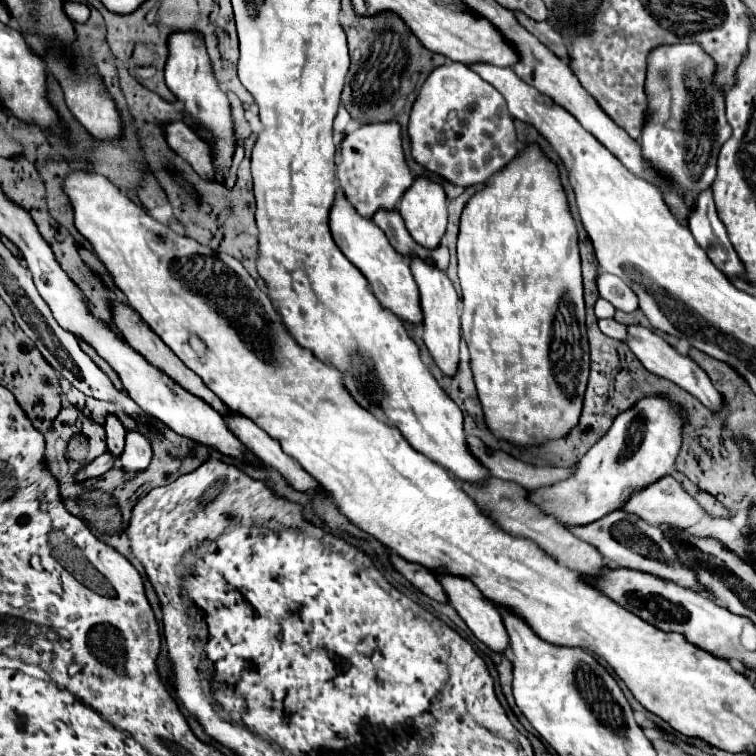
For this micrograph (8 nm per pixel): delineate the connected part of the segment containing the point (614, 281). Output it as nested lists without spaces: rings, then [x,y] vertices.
[[[603,272],[597,280],[597,286],[599,286],[601,298],[609,300],[617,310],[635,312],[639,308],[639,300],[637,300],[635,292],[621,278]]]

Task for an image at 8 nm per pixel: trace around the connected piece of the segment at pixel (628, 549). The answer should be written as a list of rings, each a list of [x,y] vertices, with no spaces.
[[[617,510],[589,526],[573,526],[571,532],[577,538],[593,544],[607,560],[615,562],[619,568],[641,570],[645,574],[665,578],[665,582],[677,582],[679,586],[685,586],[689,590],[711,594],[709,590],[705,590],[705,586],[697,586],[697,578],[693,578],[693,572],[689,572],[689,570],[685,572],[685,566],[681,566],[681,562],[677,562],[677,550],[673,548],[669,538],[665,538],[663,530],[659,526],[647,524],[645,520],[637,518],[635,514]]]

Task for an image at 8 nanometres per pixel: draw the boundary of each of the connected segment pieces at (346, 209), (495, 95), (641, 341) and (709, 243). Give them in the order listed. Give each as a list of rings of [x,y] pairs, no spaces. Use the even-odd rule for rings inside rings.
[[[341,190],[337,192],[337,200],[331,210],[329,224],[331,224],[333,240],[337,242],[339,250],[363,272],[363,276],[369,280],[369,286],[371,286],[373,294],[377,296],[377,300],[381,302],[381,306],[387,308],[389,312],[393,312],[397,318],[419,326],[423,322],[423,314],[421,314],[421,306],[419,306],[421,304],[419,290],[413,280],[409,260],[403,258],[401,254],[397,254],[397,250],[389,244],[385,232],[379,226],[375,226],[373,220],[361,218],[357,214],[357,210],[353,210],[353,206],[347,202],[347,198]]]
[[[461,62],[435,68],[409,114],[411,156],[425,170],[467,188],[485,184],[517,154],[517,132],[503,96]]]
[[[630,325],[629,328],[627,328],[625,344],[631,348],[631,352],[639,358],[639,362],[641,362],[651,374],[657,374],[657,376],[661,376],[661,378],[667,378],[667,380],[675,382],[677,386],[681,386],[683,390],[687,390],[689,394],[693,394],[695,398],[699,398],[699,400],[701,400],[707,408],[711,408],[711,410],[719,410],[719,408],[721,408],[723,398],[721,398],[721,394],[713,388],[709,376],[707,376],[689,356],[677,354],[675,348],[669,346],[669,344],[667,344],[663,338],[659,338],[655,332],[641,325]]]
[[[705,190],[697,198],[697,208],[693,210],[689,218],[689,228],[693,238],[697,238],[699,246],[707,252],[711,262],[725,274],[725,276],[737,276],[741,274],[743,266],[737,258],[723,222],[717,216],[715,202],[711,196],[711,190]]]

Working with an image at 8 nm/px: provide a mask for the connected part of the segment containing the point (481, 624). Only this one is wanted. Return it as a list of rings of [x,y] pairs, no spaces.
[[[437,574],[437,580],[443,584],[449,604],[459,612],[469,630],[479,642],[497,654],[505,654],[509,648],[509,634],[503,626],[499,610],[481,596],[477,586],[459,576]]]

